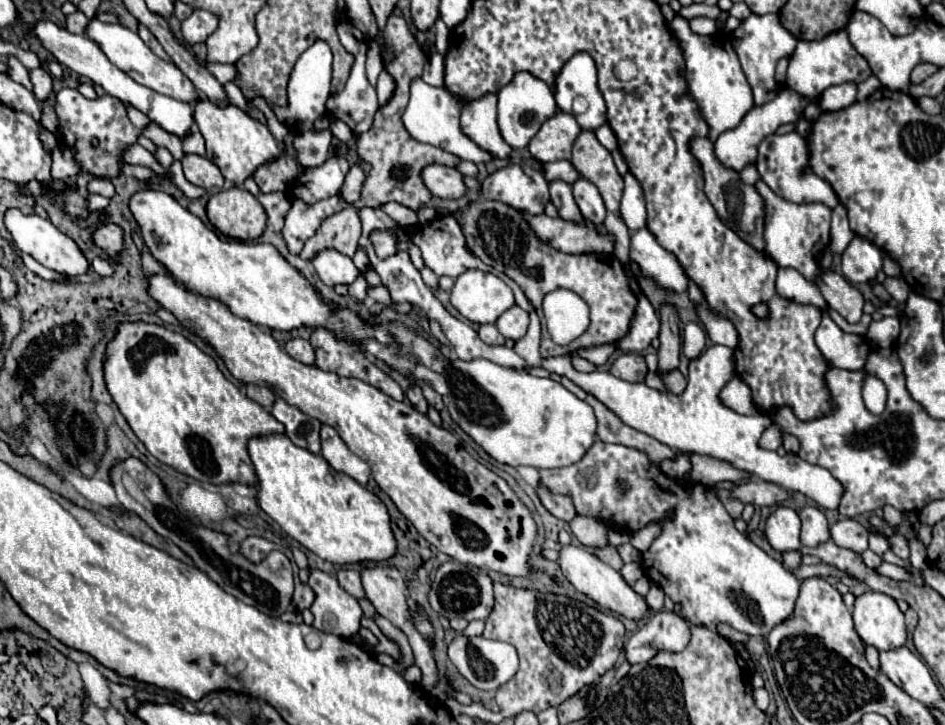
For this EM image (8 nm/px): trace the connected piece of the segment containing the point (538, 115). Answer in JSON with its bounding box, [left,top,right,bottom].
[499,71,557,147]

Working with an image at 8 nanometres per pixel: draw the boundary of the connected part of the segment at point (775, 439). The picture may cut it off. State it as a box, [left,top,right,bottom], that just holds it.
[759,421,783,451]

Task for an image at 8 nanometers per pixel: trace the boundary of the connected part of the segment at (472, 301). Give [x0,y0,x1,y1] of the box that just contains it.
[451,271,515,323]

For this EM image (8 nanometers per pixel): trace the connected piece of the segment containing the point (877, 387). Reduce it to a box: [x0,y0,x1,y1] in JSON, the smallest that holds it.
[863,377,887,415]

